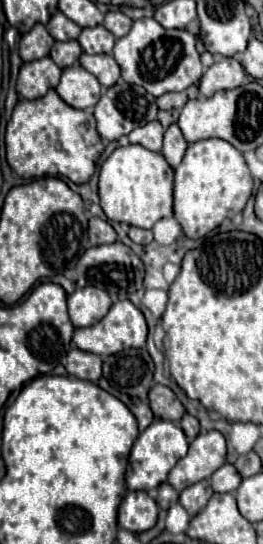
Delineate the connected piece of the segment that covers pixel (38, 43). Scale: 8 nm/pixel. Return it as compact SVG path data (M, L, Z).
M35 24L27 34L23 34L23 38L19 42L19 56L23 62L33 62L33 60L45 58L51 52L51 44L55 44L55 40L45 30L45 26Z

